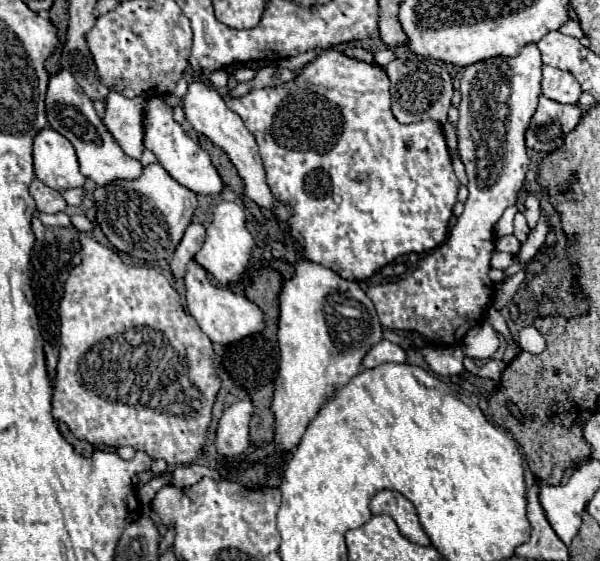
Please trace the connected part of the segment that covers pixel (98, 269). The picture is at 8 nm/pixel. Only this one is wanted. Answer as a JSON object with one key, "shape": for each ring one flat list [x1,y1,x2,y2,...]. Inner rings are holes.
{"shape":[[78,234,80,238,80,256,82,262,70,272,66,284,64,284,64,298,60,302,58,314,60,314,60,358,58,358,58,368,56,368,56,386,54,386,54,396,52,396,52,416,60,422,66,422,68,428,72,430,72,434,78,440,86,440,92,446,110,446,110,448,120,448,120,446,132,446,134,450,142,450,146,452,152,460,166,460,168,466,178,466,178,464,190,464,194,462,200,452,202,446,206,442,206,430,210,426,210,412,212,412,212,404,214,398,220,390,220,380,214,374,214,366,212,366,212,342,210,338,200,330,198,322,188,316,182,308,180,296,174,290,174,286,154,268,148,266,134,266,134,264,124,264,122,258,108,246,98,244,94,238,86,236,86,234]]}

